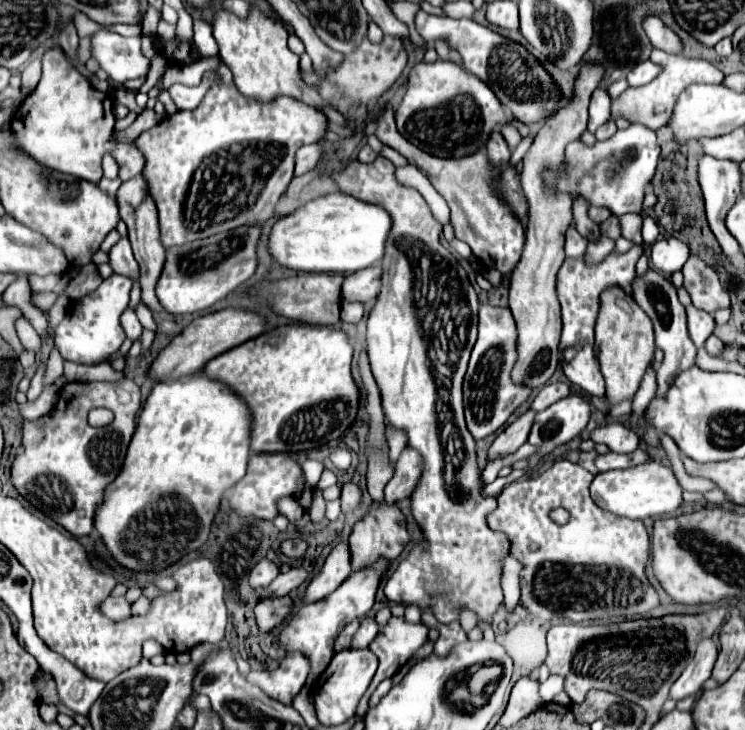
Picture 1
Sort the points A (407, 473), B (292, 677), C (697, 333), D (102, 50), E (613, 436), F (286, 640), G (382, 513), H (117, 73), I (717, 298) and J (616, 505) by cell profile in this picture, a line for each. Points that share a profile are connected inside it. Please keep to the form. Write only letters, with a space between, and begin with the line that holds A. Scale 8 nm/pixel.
A
B
C
D H
E
F
G
I
J

